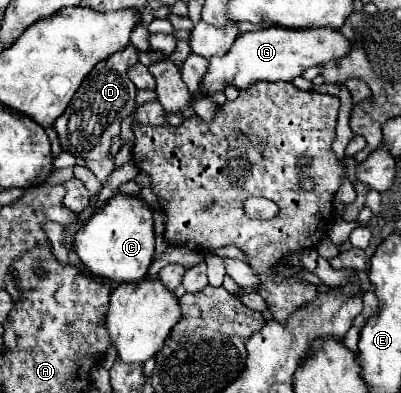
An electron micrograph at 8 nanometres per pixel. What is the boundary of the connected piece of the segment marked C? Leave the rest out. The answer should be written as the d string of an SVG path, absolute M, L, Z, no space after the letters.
M117 191L111 195L93 217L75 233L73 249L83 265L97 277L111 279L115 283L137 283L145 279L155 255L153 211L139 195L127 195Z

